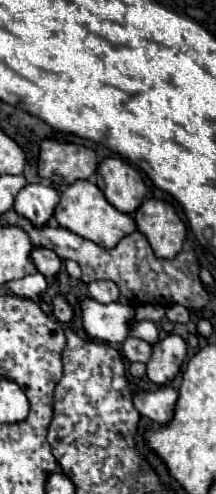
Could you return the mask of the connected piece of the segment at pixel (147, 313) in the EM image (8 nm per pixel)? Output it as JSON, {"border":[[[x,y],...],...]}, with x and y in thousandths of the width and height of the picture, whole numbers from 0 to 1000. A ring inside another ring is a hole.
{"border":[[[634,619],[625,623],[625,648],[708,648],[736,652],[764,640],[764,628],[745,619]]]}

